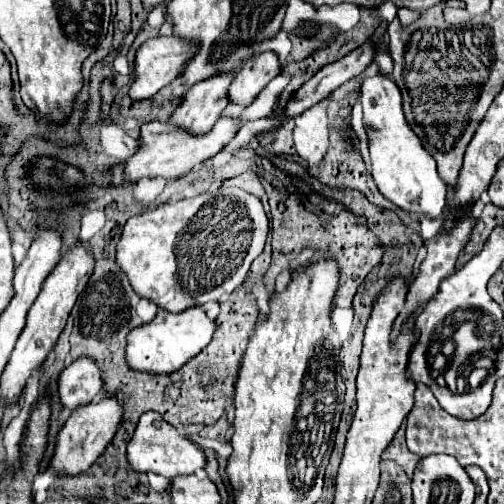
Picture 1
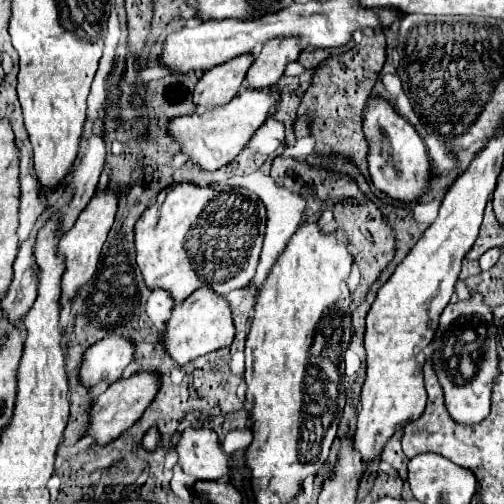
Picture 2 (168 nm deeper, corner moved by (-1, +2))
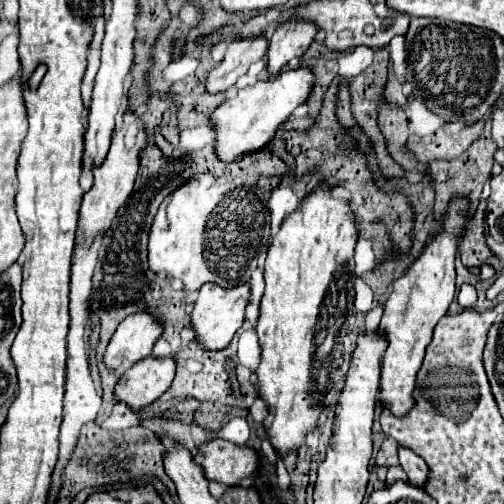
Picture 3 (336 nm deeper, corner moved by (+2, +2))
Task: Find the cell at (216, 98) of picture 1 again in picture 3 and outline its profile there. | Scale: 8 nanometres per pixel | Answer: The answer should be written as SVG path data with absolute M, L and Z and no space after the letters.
M257 36L253 40L235 40L225 52L225 58L211 70L207 78L207 92L219 94L233 88L235 82L247 74L249 66L265 56L265 48L265 36Z

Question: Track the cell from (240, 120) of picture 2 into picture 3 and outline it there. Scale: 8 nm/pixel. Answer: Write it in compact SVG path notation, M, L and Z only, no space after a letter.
M297 68L297 70L285 70L279 72L277 78L257 82L255 86L245 86L233 96L229 96L221 106L217 106L209 114L209 122L215 130L215 154L221 162L237 162L245 154L261 150L269 140L273 138L275 130L281 126L281 122L297 108L301 106L309 90L313 86L313 74L309 68Z

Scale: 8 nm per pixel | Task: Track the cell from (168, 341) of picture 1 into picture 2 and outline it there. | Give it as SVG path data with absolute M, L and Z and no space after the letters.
M204 286L204 288L198 288L192 296L188 296L188 300L184 300L174 308L172 318L168 320L164 330L164 344L174 362L188 364L198 356L230 346L234 340L234 334L236 334L236 328L234 328L228 300L224 296L218 296L212 288Z

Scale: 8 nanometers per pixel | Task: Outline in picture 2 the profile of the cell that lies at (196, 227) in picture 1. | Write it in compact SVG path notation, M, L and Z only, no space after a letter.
M180 182L166 190L164 200L152 204L136 222L136 262L148 288L164 288L174 300L186 300L194 290L210 286L220 296L244 288L254 278L266 230L266 208L254 192L226 190L224 186L198 186Z

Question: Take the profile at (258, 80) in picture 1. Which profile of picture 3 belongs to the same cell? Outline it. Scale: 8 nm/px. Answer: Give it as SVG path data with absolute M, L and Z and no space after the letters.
M291 20L281 24L281 28L277 28L269 38L267 72L271 76L277 76L291 58L301 58L313 42L315 34L317 26L303 20Z

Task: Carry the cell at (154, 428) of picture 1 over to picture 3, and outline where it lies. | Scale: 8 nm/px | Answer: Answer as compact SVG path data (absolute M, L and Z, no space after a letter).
M211 438L199 446L193 458L205 472L207 480L225 486L237 486L241 478L257 470L257 454L247 446L235 446L223 438Z

